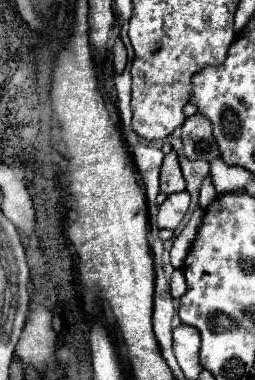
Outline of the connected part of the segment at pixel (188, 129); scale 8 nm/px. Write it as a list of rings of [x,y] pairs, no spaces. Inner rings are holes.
[[[202,114],[190,116],[182,126],[184,154],[190,160],[214,160],[220,156],[216,140],[212,136],[212,124]]]

